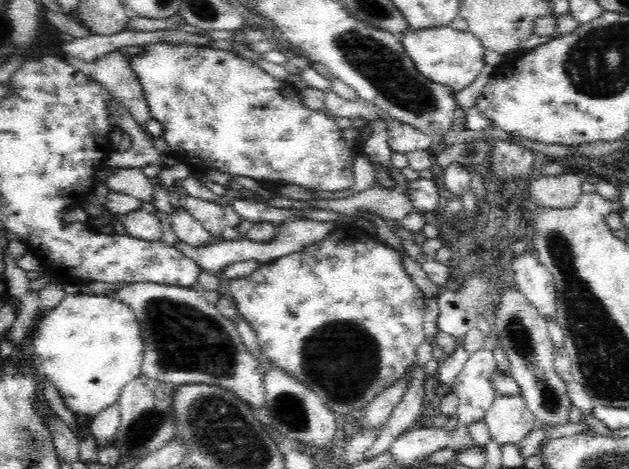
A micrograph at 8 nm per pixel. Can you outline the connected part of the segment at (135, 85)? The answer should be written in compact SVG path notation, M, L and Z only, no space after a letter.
M114 50L104 55L102 59L93 62L85 62L78 57L72 57L67 54L66 56L63 56L62 59L68 62L68 64L76 67L78 71L85 73L90 81L95 81L96 83L103 85L111 97L120 100L122 104L128 107L130 115L138 122L141 128L143 130L146 128L146 122L153 118L152 112L150 112L148 102L146 102L142 82L140 82L140 78L136 76L136 72L134 72L132 66L130 66L130 54L122 53L120 50Z

